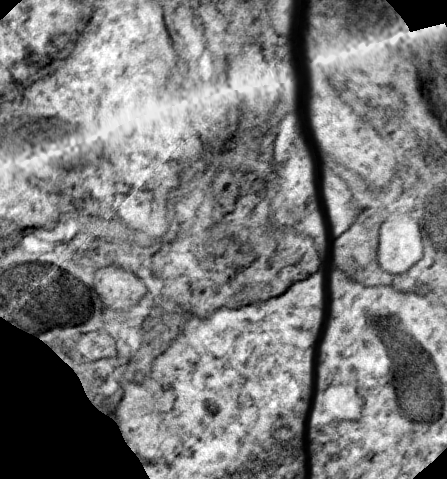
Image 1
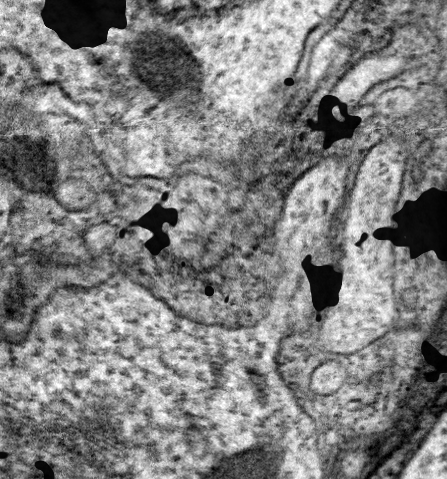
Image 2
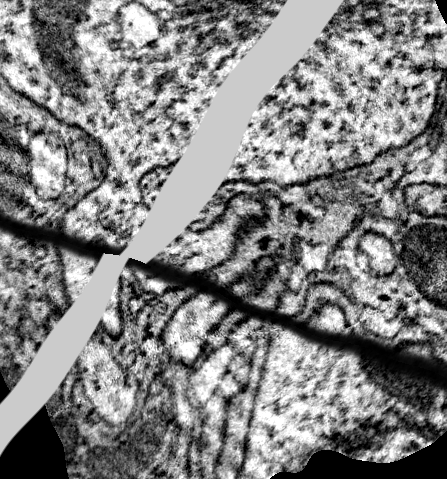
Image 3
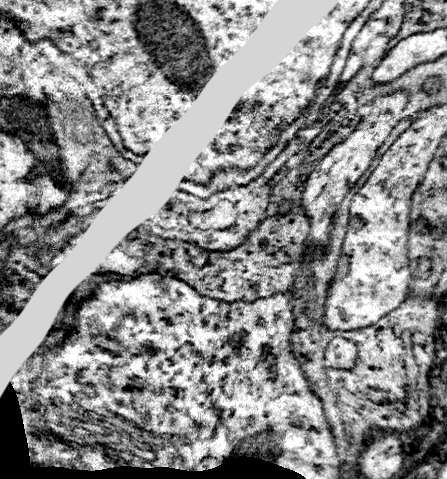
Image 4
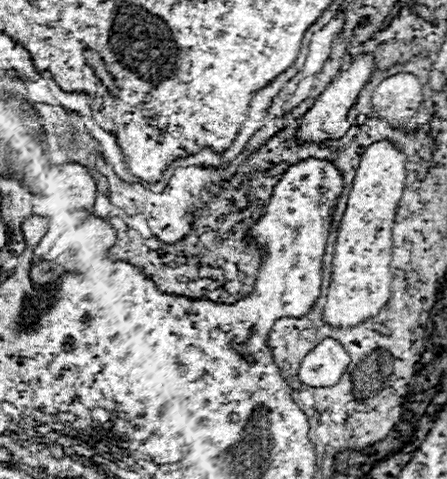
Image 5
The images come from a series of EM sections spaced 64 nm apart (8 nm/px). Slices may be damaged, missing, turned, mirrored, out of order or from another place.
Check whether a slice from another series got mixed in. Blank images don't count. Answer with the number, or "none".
none

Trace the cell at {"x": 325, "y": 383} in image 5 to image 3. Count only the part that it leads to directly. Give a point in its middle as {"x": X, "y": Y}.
{"x": 48, "y": 156}

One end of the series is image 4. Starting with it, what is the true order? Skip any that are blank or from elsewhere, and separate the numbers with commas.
4, 2, 5, 1, 3

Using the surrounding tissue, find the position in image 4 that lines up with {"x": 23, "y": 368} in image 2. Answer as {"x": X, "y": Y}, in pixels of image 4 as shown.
{"x": 53, "y": 356}

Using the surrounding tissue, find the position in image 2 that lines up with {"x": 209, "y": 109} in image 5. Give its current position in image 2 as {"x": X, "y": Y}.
{"x": 218, "y": 112}

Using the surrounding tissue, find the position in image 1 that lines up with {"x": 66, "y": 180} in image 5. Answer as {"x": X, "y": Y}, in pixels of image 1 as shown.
{"x": 112, "y": 289}

